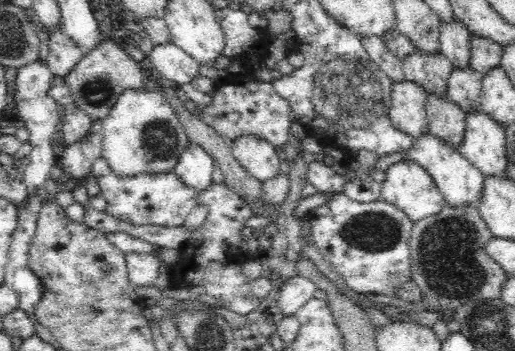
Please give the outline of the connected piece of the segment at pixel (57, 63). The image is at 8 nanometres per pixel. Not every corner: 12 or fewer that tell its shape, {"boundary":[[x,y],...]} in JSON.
{"boundary":[[62,31],[48,34],[46,63],[65,78],[84,53]]}

